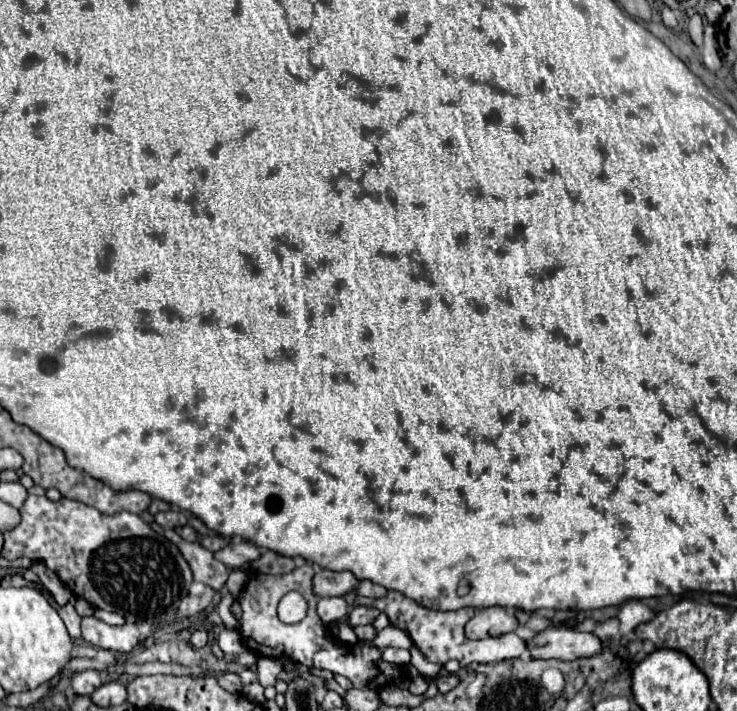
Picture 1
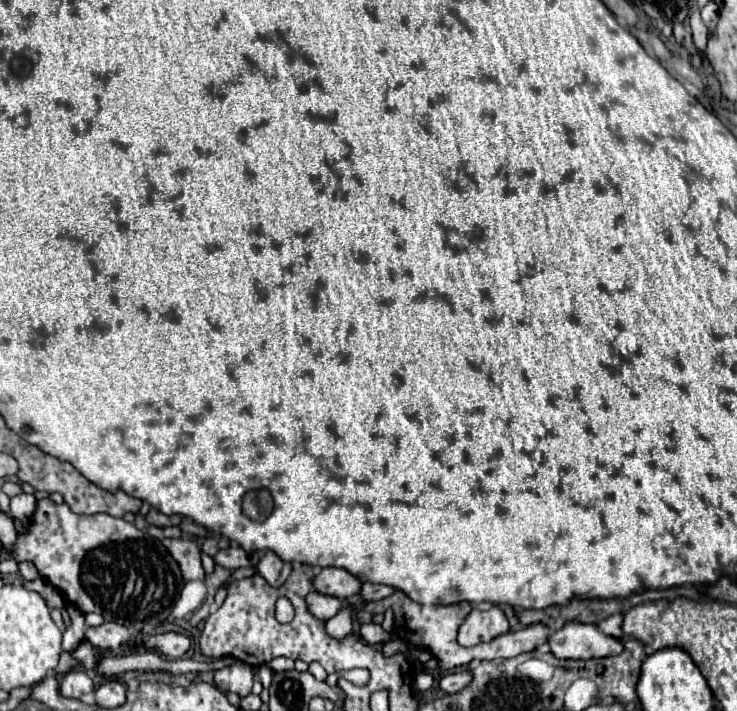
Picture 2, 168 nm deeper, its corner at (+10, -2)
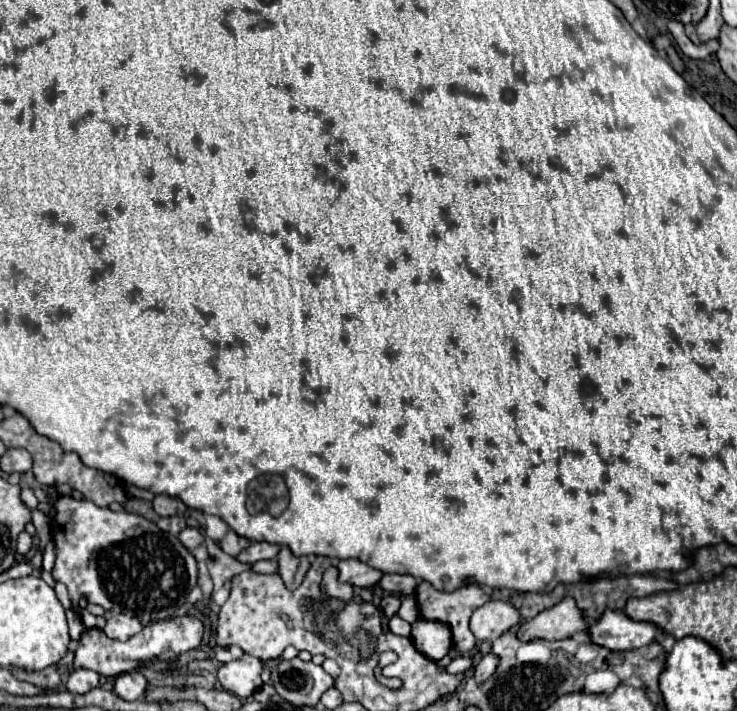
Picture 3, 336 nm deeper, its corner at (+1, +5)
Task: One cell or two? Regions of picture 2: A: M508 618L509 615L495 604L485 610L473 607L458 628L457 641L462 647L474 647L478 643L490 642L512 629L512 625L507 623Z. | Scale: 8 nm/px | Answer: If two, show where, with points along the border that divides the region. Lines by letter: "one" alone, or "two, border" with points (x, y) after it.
A: one

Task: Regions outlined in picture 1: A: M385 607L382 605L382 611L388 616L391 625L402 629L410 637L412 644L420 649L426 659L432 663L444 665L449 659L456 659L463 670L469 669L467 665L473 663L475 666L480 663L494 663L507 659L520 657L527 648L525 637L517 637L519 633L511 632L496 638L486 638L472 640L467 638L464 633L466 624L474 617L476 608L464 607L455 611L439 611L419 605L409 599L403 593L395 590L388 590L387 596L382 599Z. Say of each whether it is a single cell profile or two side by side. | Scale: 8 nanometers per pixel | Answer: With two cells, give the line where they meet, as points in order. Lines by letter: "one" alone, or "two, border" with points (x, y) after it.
A: one

